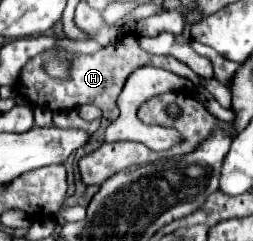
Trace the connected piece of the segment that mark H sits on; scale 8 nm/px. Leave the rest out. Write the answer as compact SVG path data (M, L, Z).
M128 32L120 38L120 42L110 44L100 48L98 52L90 54L90 56L78 56L74 62L74 68L70 72L68 80L56 80L56 78L48 78L48 74L42 70L42 58L32 58L20 72L20 94L24 98L30 100L30 104L34 106L42 106L48 110L74 110L78 106L84 104L94 104L98 106L102 112L110 112L116 108L116 100L120 96L120 90L126 82L126 78L140 66L156 66L156 68L164 68L168 72L174 72L178 76L190 78L194 84L202 84L206 86L206 90L220 102L222 108L232 108L232 94L228 92L228 88L224 88L218 80L204 80L200 76L196 76L188 66L184 66L182 62L178 62L172 56L154 56L148 54L140 48L138 44L138 34L136 32Z

